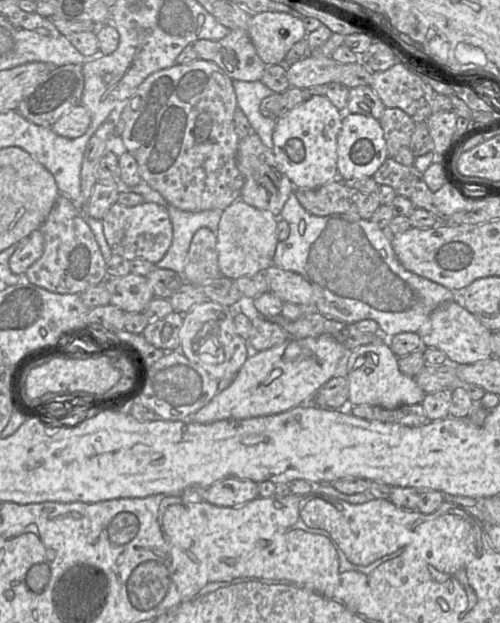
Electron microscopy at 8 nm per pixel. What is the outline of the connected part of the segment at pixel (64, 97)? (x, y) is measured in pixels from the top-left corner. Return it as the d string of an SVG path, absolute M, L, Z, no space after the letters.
M67 64L54 67L32 87L26 89L26 97L22 99L17 111L34 124L51 127L68 110L81 104L84 89L82 66L81 64Z

